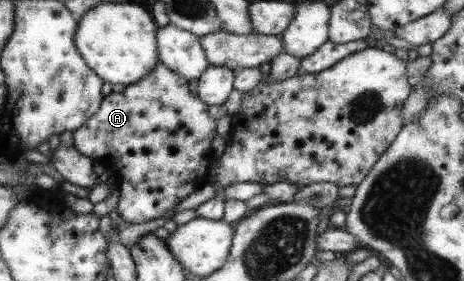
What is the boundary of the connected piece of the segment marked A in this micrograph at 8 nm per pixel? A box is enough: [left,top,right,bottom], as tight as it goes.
[72,60,216,222]

